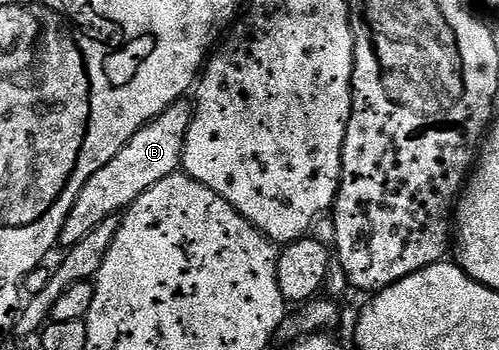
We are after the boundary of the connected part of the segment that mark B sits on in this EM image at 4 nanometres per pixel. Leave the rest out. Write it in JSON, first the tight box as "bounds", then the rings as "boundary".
{"bounds":[59,98,193,249],"boundary":[[[182,98],[174,105],[170,105],[158,117],[154,117],[145,127],[138,129],[86,185],[82,185],[82,193],[74,201],[66,221],[62,225],[59,246],[67,249],[73,247],[90,229],[102,225],[102,221],[111,215],[120,215],[128,210],[146,189],[158,185],[166,177],[177,174],[181,170],[184,157],[184,142],[186,133],[190,129],[192,120],[193,104],[187,98]]]}

